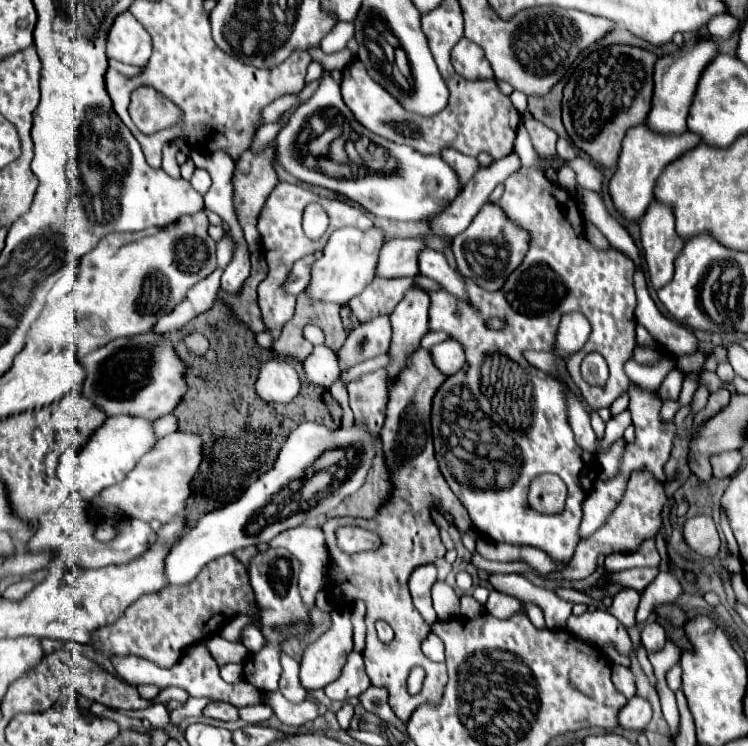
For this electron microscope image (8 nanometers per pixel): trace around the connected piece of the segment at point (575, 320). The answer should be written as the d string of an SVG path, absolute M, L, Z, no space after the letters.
M572 312L572 314L564 316L564 320L560 322L560 328L558 328L556 352L554 354L560 360L564 360L566 356L580 350L586 344L588 336L590 336L590 322L586 320L584 314Z

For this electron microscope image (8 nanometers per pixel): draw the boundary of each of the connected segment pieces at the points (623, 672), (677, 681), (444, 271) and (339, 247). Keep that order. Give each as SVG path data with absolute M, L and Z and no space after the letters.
M614 666L614 668L612 668L612 682L614 682L614 686L616 686L626 698L632 698L632 696L634 696L636 684L634 684L634 676L632 676L630 668L626 668L626 666Z
M674 664L668 672L666 672L666 680L668 680L668 688L672 692L676 692L680 686L682 686L682 670L680 670L680 664Z
M422 248L420 256L418 256L418 264L420 264L420 274L436 280L440 286L444 286L448 292L464 298L464 286L462 286L462 278L450 268L450 264L446 262L442 252L436 252L432 248Z
M340 228L336 230L326 248L322 258L318 258L312 264L312 278L310 284L304 288L304 294L308 296L310 302L336 302L336 304L346 304L352 296L360 294L372 280L374 280L374 268L378 260L378 252L384 244L380 228L372 230L358 230L358 228Z

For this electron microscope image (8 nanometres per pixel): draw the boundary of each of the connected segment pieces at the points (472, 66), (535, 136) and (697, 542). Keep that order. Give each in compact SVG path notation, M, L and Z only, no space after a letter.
M462 38L452 50L452 64L454 70L464 78L494 78L484 50L468 38Z
M526 119L524 126L532 138L534 148L542 158L552 158L556 155L558 135L552 128L548 128L546 124L533 119Z
M698 516L698 518L686 520L684 538L696 554L714 562L718 558L718 550L720 550L720 536L718 536L714 520L710 520L710 518L712 516Z

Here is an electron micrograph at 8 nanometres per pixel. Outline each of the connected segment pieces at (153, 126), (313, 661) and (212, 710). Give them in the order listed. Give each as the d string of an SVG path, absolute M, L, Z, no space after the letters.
M142 86L132 92L130 116L140 132L154 134L162 128L176 126L182 120L182 110L154 88Z
M348 610L332 612L332 626L310 644L300 662L300 682L306 690L318 690L340 676L346 656L352 652L352 622Z
M208 702L206 708L204 708L204 716L216 718L216 720L222 720L222 722L240 720L238 708L234 708L232 704L226 704L226 702Z

